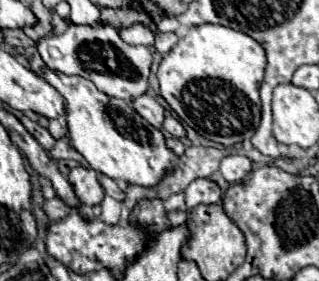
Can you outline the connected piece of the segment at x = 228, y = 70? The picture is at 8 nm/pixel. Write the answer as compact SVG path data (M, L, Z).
M206 23L192 27L178 41L178 45L168 55L164 55L158 67L160 95L176 111L182 123L190 125L194 131L198 131L202 137L210 141L216 141L224 147L234 147L246 139L252 139L252 135L260 127L260 115L262 115L260 83L264 79L264 69L266 69L266 51L250 35L234 31L224 25Z

